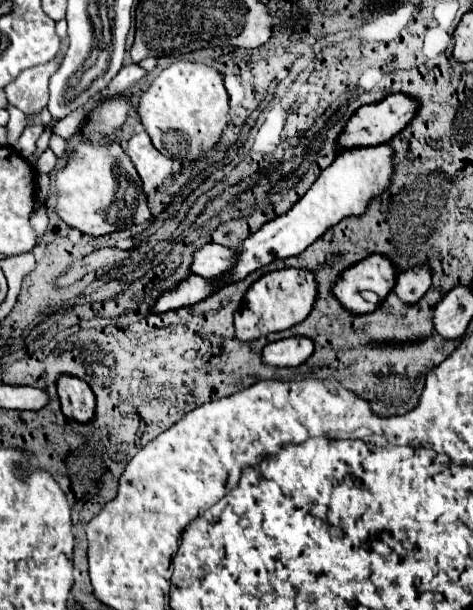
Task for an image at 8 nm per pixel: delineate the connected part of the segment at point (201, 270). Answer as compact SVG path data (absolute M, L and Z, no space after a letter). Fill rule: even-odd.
M206 243L194 251L190 271L206 279L216 279L218 275L222 277L232 265L234 253L228 247L222 247L218 243Z

